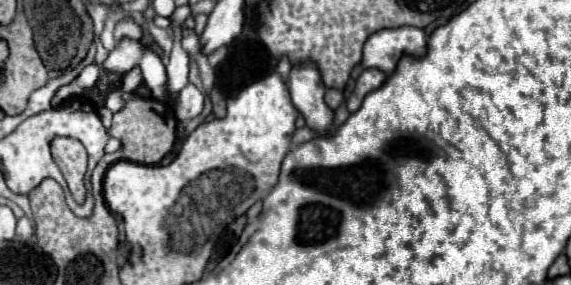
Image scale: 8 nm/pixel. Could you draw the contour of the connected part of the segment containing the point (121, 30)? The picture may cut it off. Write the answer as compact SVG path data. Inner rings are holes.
M124 18L124 20L120 20L120 22L116 24L114 38L116 38L116 42L120 42L122 38L140 40L140 38L142 38L142 28L140 28L132 18Z

